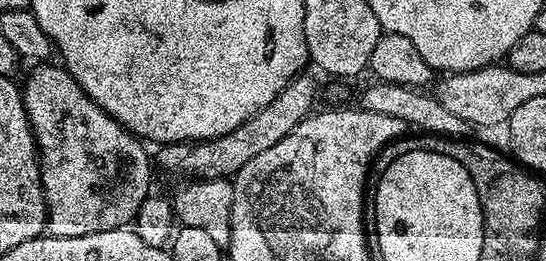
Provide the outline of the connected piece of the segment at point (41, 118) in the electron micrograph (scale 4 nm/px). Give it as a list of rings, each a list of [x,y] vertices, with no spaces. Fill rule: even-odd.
[[[44,62],[34,68],[22,80],[22,91],[26,114],[40,154],[40,181],[48,211],[47,235],[82,238],[86,234],[131,225],[144,200],[150,196],[148,187],[152,184],[152,168],[148,165],[148,152],[144,149],[147,147],[95,104],[63,66],[56,65],[55,68],[52,62]]]

